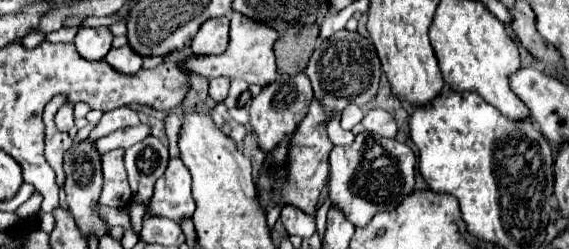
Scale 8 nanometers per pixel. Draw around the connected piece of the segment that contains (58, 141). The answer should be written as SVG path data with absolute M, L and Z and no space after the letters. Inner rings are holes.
M56 95L52 97L52 101L46 105L44 109L44 115L42 115L42 121L44 121L44 155L50 166L55 172L56 183L60 188L64 187L65 173L62 171L62 155L70 149L72 145L72 139L68 133L60 133L54 125L54 115L56 111L64 105L64 97Z

